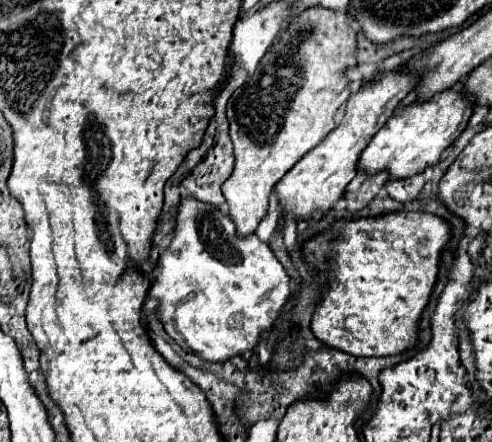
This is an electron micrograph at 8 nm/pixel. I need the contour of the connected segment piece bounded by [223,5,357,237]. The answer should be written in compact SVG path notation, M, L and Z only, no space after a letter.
M319 5L303 11L289 23L281 39L263 55L257 71L231 95L227 103L227 119L231 123L231 141L235 145L235 167L231 177L223 183L223 195L229 205L229 219L237 227L237 237L255 233L257 225L267 215L269 195L275 183L333 131L333 115L349 97L349 79L345 77L345 69L353 65L357 65L355 31L347 25L347 15Z

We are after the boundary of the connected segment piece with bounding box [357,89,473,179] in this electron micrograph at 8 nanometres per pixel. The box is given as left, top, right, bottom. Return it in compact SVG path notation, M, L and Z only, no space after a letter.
M447 89L425 103L409 103L405 111L393 115L371 139L369 147L359 157L357 169L365 175L375 175L375 171L387 171L389 179L407 179L411 175L419 175L441 159L441 153L467 127L471 113L473 101L463 99L461 91L457 89Z

